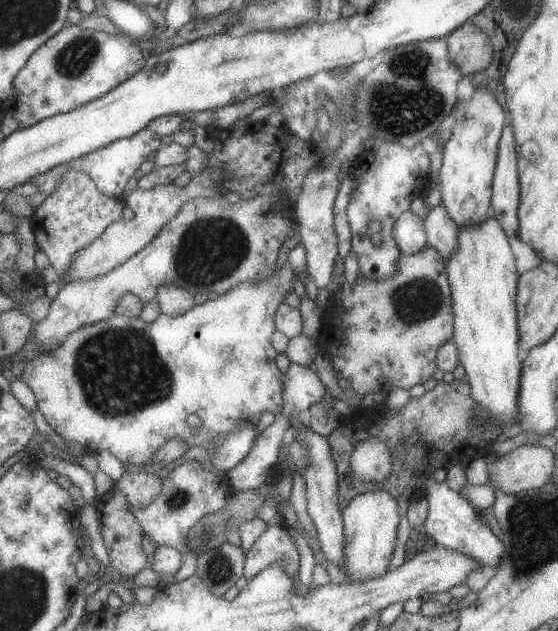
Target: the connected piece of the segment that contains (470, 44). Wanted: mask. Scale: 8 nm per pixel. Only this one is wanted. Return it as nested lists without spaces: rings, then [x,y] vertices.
[[[466,20],[444,39],[448,57],[462,75],[481,72],[491,63],[490,40],[471,21]]]

